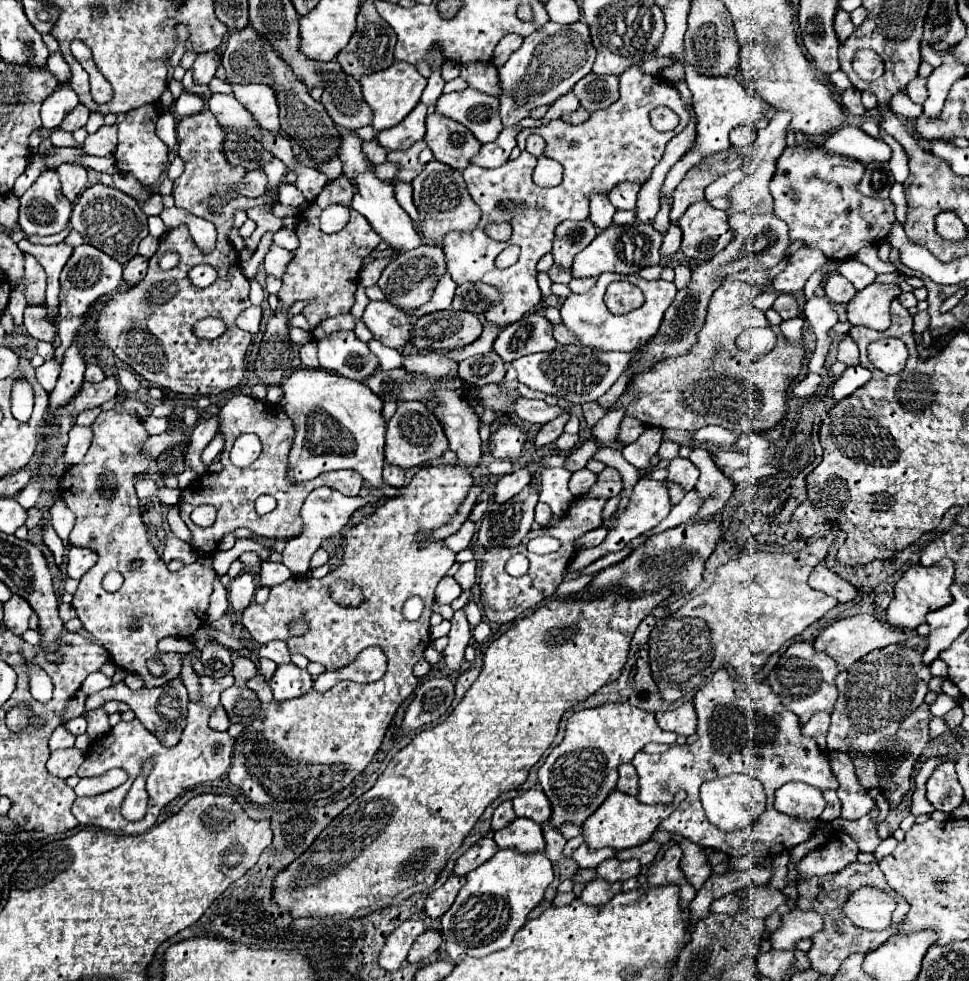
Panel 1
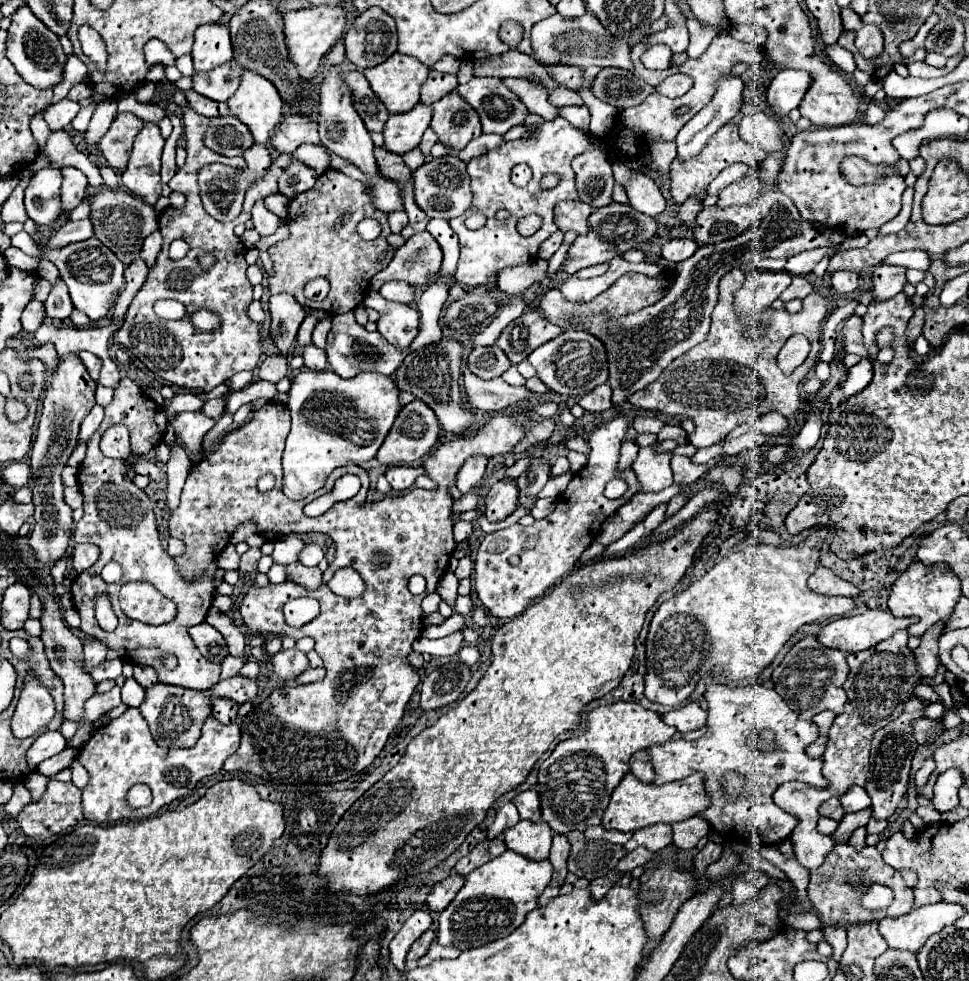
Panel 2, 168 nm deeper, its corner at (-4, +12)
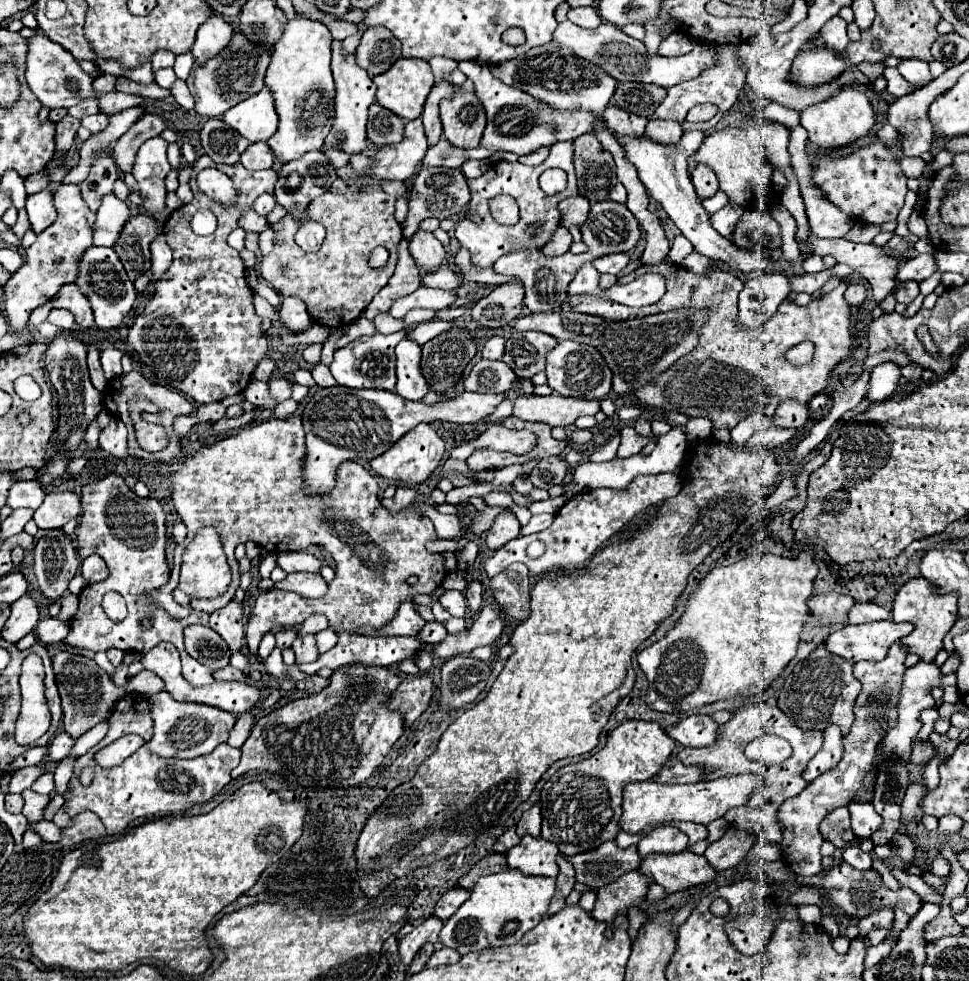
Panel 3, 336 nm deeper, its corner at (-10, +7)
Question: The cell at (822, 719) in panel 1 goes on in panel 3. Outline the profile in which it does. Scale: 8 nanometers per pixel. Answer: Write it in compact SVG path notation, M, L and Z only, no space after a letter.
M829 725L823 731L823 749L809 761L807 769L805 769L805 781L813 781L815 777L819 777L821 773L825 773L827 769L831 769L833 765L839 763L841 755L843 755L843 745L841 745L841 731L837 729L837 725Z

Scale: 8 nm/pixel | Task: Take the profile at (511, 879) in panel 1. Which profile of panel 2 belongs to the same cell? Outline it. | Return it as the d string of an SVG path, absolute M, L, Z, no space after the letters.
M505 850L503 856L465 876L465 886L437 920L437 942L441 946L469 950L505 938L525 922L525 916L533 908L537 908L537 898L551 882L551 876L553 868L549 860L533 862L515 854L513 850Z

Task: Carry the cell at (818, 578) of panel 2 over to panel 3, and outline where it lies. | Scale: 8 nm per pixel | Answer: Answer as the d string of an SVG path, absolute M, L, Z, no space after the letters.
M817 593L809 597L807 605L811 607L813 615L819 617L821 623L847 623L847 613L855 605L853 597L845 597L839 593Z

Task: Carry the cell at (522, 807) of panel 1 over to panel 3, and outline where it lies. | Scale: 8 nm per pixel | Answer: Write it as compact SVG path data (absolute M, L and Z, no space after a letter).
M533 805L531 809L527 809L519 823L517 823L517 833L523 837L523 835L533 835L537 837L541 833L541 809L539 805Z

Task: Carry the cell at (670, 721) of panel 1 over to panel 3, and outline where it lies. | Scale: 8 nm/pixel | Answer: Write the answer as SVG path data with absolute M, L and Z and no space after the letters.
M691 715L673 725L669 737L685 747L707 747L715 741L717 727L719 725L709 715Z

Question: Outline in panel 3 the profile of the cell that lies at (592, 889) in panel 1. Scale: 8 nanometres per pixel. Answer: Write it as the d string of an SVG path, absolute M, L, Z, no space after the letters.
M638 870L623 874L617 881L597 891L597 903L591 915L599 921L613 923L617 913L627 913L627 907L640 907L649 881L651 879L647 875L641 875Z

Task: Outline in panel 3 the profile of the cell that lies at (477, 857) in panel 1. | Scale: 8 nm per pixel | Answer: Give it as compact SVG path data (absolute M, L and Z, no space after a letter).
M489 853L489 855L483 857L477 865L473 865L467 875L463 875L463 877L459 879L459 885L465 887L465 889L471 889L481 877L499 873L499 871L503 871L505 867L509 867L505 853Z

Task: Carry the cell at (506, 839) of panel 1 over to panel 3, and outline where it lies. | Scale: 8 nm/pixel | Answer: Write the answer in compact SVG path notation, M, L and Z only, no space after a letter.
M525 835L521 843L507 851L507 863L513 869L523 871L525 875L539 875L539 877L557 877L559 867L555 863L559 849L551 841L543 837L529 837Z

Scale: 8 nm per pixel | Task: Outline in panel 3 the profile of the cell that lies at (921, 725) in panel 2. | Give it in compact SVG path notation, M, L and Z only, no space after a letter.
M919 737L913 741L913 751L911 751L911 763L923 765L935 755L935 745L931 741L921 741Z

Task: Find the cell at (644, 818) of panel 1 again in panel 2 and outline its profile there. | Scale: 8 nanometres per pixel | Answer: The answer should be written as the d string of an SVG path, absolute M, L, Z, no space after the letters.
M695 772L685 780L669 782L669 784L661 784L661 786L639 782L633 774L627 774L619 782L615 792L611 794L611 802L607 806L607 812L603 814L603 826L607 830L615 828L619 832L631 832L631 830L647 828L647 826L653 826L659 822L673 824L673 822L681 822L681 820L701 814L703 808L707 808L709 804L711 804L711 800L705 792L705 774L701 774L701 772Z

